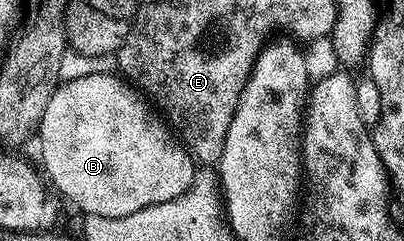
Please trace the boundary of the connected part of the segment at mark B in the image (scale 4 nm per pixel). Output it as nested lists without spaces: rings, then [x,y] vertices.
[[[115,73],[82,76],[82,80],[61,82],[54,96],[50,96],[46,112],[42,112],[39,137],[40,158],[44,161],[42,170],[47,181],[61,199],[69,198],[84,214],[115,218],[130,216],[130,212],[182,196],[198,177],[197,163],[184,143],[161,121],[157,111]]]

